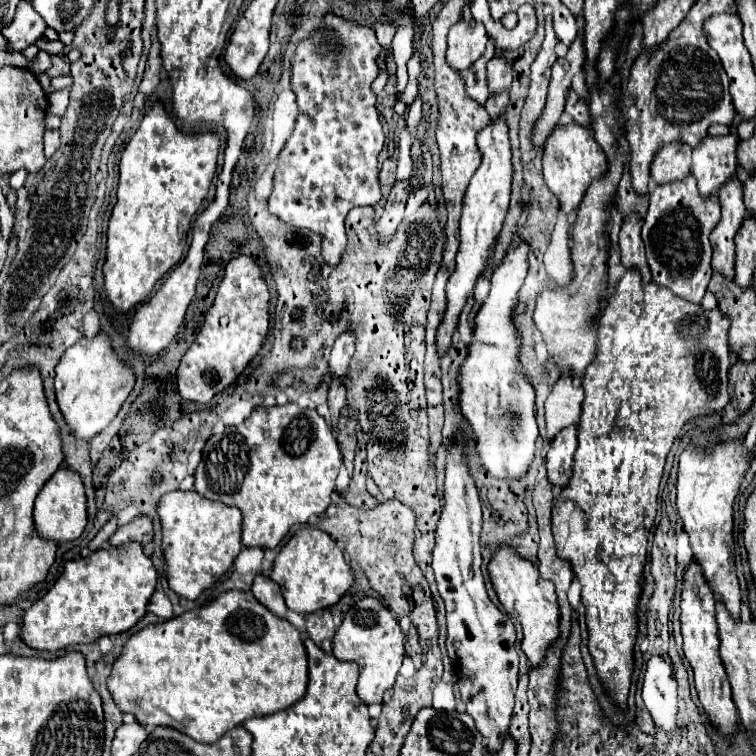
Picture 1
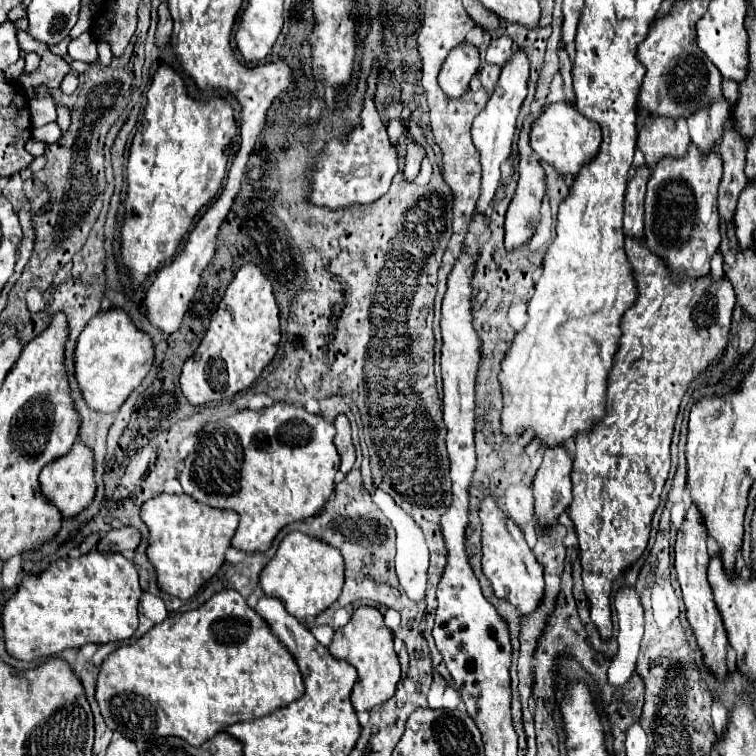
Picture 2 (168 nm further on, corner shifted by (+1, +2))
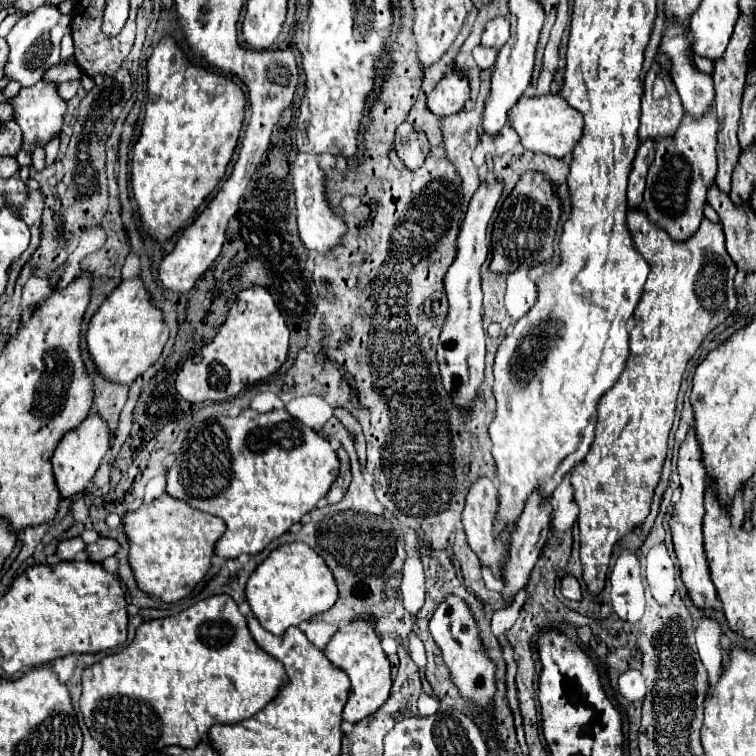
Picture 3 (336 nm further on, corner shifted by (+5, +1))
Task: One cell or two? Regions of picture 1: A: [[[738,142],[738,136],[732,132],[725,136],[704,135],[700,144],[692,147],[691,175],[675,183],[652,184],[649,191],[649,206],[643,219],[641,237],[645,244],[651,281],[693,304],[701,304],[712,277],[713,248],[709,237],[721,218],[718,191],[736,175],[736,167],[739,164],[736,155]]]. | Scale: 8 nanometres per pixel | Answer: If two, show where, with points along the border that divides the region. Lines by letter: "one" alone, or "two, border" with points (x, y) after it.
A: two, border (691, 175), (694, 176), (696, 189), (702, 197), (711, 194), (717, 195)

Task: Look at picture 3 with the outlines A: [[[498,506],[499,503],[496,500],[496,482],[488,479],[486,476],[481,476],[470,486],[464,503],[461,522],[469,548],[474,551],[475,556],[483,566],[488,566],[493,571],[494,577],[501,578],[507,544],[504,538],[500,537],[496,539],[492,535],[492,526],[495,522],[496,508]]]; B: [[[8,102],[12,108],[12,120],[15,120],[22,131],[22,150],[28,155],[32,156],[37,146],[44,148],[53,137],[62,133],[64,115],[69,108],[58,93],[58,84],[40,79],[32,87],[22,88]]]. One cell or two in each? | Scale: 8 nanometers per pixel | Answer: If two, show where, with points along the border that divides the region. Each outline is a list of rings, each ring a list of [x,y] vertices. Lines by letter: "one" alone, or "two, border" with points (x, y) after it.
A: one
B: one

